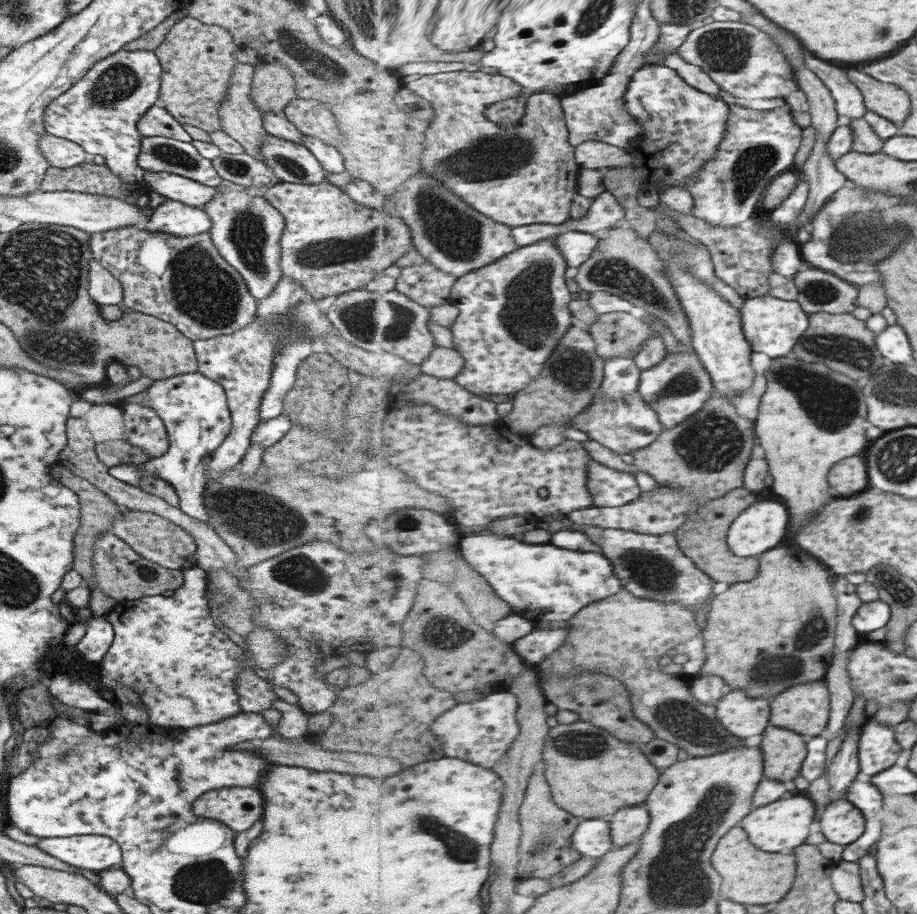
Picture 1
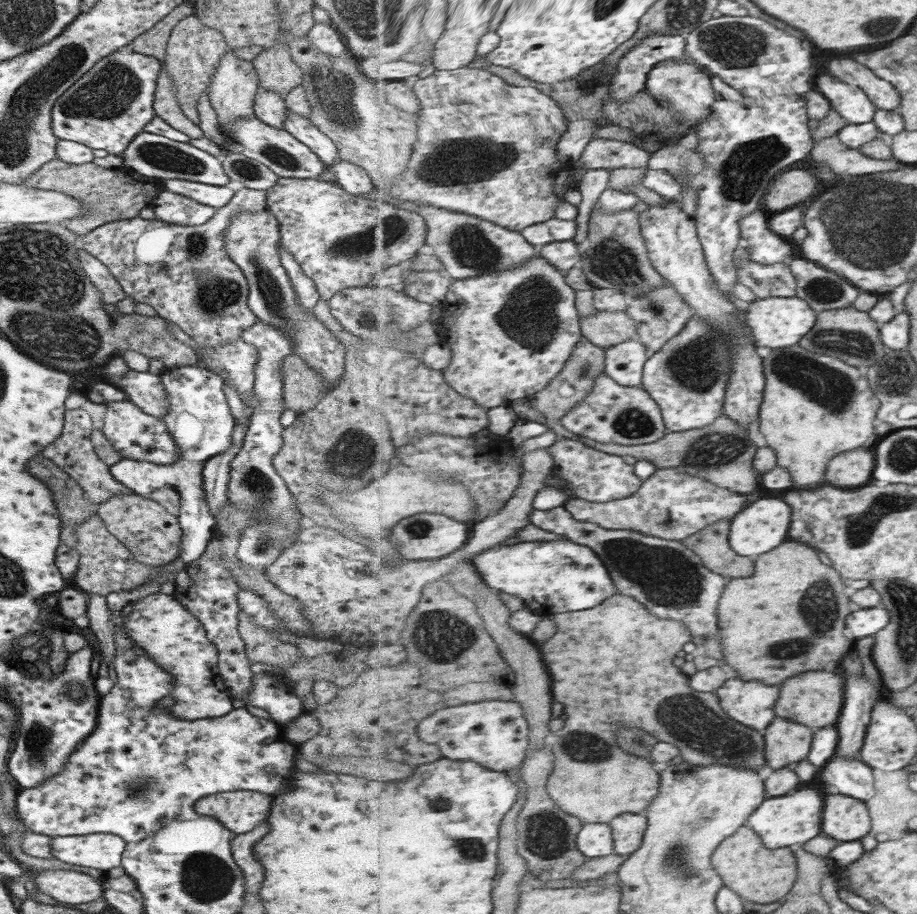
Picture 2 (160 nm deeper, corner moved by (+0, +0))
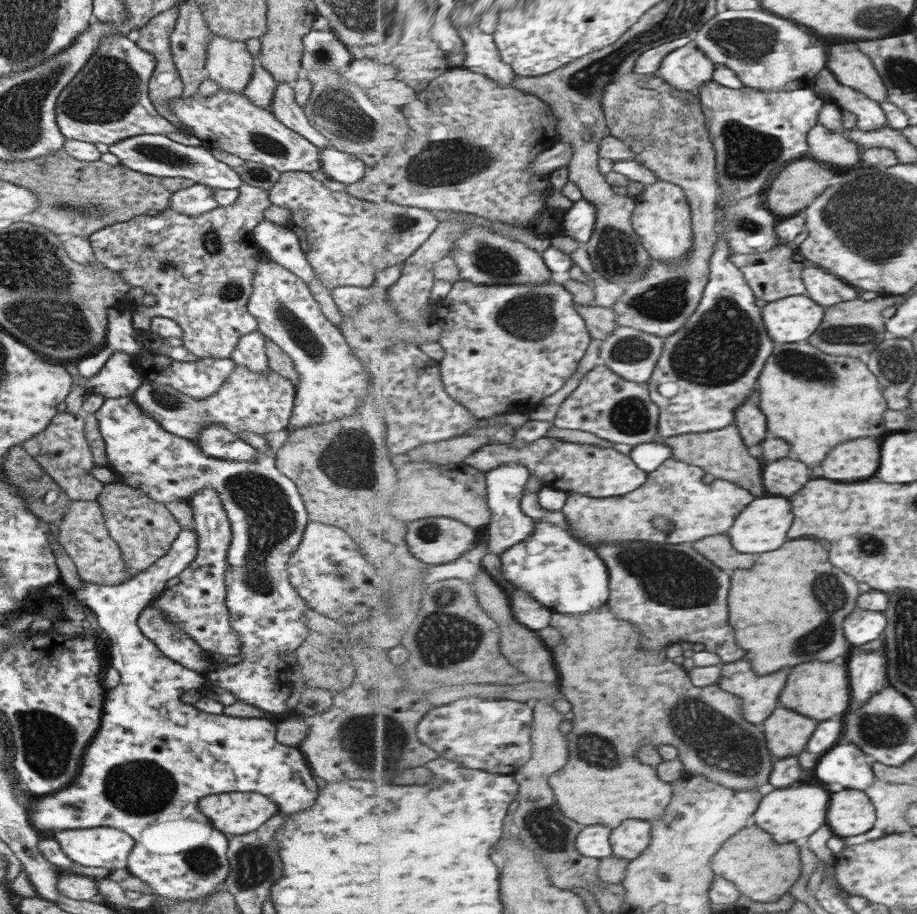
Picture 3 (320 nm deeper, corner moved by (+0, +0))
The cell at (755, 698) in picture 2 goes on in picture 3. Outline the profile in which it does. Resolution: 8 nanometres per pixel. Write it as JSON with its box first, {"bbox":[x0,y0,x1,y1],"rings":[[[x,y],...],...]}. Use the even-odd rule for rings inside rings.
{"bbox":[718,657,793,724],"rings":[[[743,657],[741,660],[732,662],[731,664],[721,663],[723,676],[721,676],[718,685],[732,693],[735,693],[743,700],[744,717],[755,724],[761,724],[778,706],[780,706],[780,694],[783,692],[787,684],[788,677],[793,672],[792,668],[783,668],[775,674],[767,674],[767,676],[759,676],[753,670],[752,662]]]}

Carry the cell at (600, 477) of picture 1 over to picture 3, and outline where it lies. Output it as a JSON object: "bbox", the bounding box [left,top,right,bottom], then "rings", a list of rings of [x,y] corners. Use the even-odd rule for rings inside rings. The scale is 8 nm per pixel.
{"bbox":[464,437,648,497],"rings":[[[543,437],[539,440],[529,443],[523,448],[517,448],[512,443],[509,444],[489,444],[477,449],[471,456],[464,460],[469,466],[478,468],[488,473],[498,470],[503,464],[520,462],[525,464],[530,470],[530,474],[538,476],[545,487],[559,489],[568,494],[581,493],[590,497],[610,497],[624,496],[643,486],[648,479],[648,472],[639,468],[637,463],[631,458],[631,455],[622,454],[613,449],[612,446],[600,446],[592,444],[572,443],[557,438]]]}

